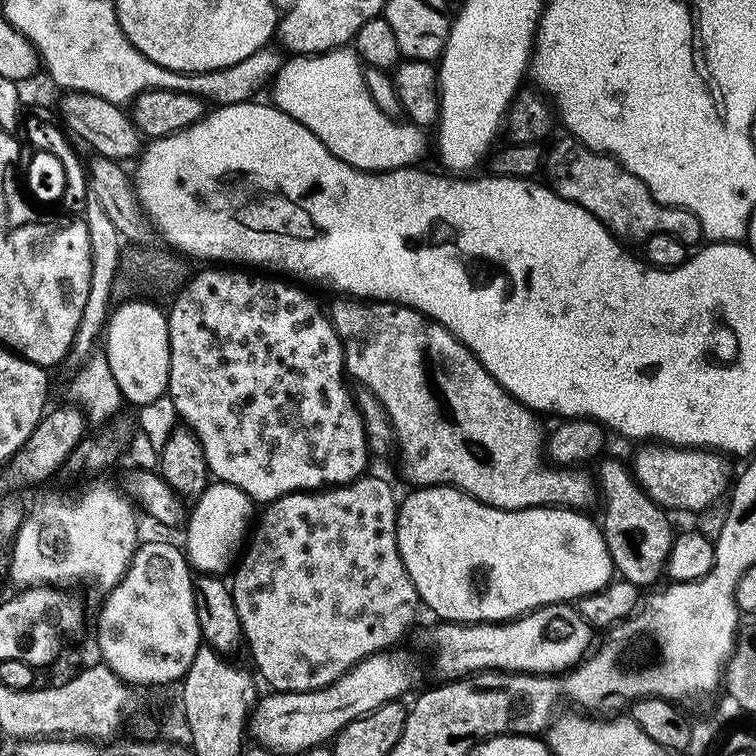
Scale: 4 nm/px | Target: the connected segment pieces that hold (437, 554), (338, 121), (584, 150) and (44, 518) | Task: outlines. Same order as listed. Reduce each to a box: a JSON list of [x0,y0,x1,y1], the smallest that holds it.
[[396,484,614,624],[270,50,430,172],[542,138,702,246],[6,480,141,593]]

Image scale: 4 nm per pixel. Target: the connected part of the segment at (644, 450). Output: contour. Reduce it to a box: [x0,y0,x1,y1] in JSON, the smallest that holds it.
[630,442,729,512]

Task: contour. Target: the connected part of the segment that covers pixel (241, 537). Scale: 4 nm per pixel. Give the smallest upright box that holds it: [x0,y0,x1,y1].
[183,482,253,574]

